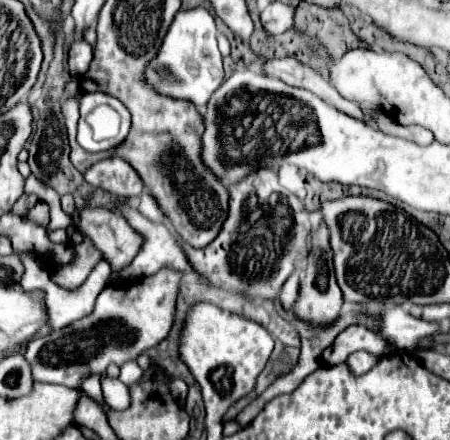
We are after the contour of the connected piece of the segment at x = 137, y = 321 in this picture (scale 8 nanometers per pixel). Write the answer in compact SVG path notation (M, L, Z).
M162 269L156 275L144 277L132 285L112 283L104 287L96 299L94 311L88 317L26 345L22 357L30 363L34 381L80 389L82 379L90 373L104 375L110 363L120 367L124 361L136 361L144 349L156 347L168 335L174 319L174 301L180 279L182 273Z

